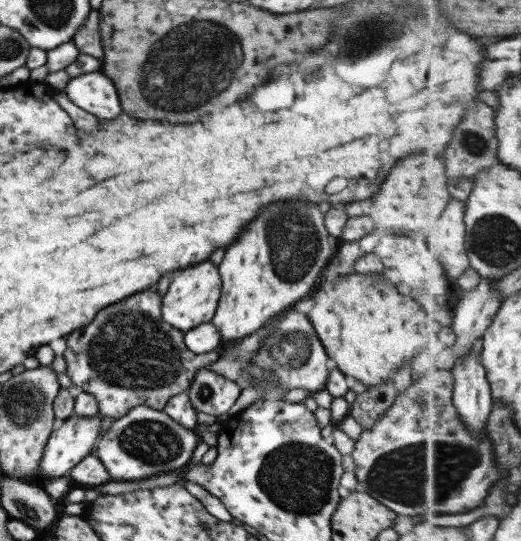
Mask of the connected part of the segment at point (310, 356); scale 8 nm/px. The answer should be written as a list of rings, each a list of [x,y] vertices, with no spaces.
[[[298,309],[279,317],[279,324],[261,342],[250,364],[274,374],[276,384],[286,391],[292,388],[304,388],[314,394],[323,390],[328,380],[327,358],[329,358],[327,351],[319,340],[309,317],[306,316],[305,310]]]

